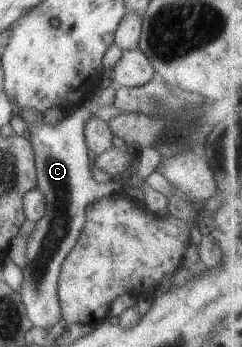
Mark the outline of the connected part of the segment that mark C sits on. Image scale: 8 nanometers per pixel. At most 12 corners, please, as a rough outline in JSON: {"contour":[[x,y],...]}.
{"contour":[[67,110],[31,127],[45,212],[25,240],[16,290],[33,326],[62,318],[56,286],[85,208],[124,192],[91,178],[84,128]]}

